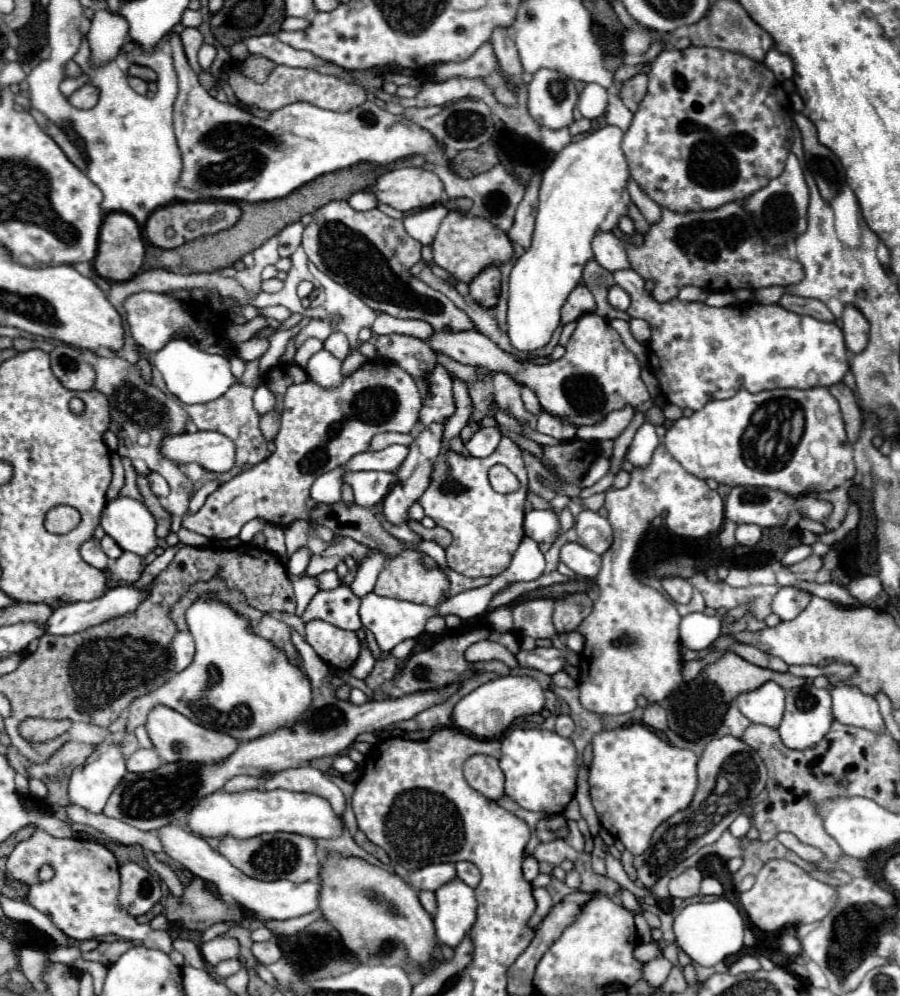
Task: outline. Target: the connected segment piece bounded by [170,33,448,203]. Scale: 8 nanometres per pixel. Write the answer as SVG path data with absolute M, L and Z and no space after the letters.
M178 33L170 35L170 45L180 85L174 105L174 131L182 153L178 185L202 193L206 199L248 203L282 199L324 173L362 161L388 165L404 157L420 155L428 161L448 163L446 153L430 131L414 125L406 117L388 113L374 101L366 101L344 113L300 101L270 113L266 119L258 119L240 105L218 101L202 87L198 75L188 65Z

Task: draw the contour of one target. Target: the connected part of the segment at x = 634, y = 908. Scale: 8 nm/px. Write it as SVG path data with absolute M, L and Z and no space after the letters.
M622 891L622 905L630 911L630 913L642 913L644 909L642 909L642 905L638 903L638 899L630 893L630 891Z

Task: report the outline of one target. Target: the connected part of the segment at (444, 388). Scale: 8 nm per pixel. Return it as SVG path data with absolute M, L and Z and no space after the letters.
M436 365L436 369L430 373L430 399L424 399L422 411L420 411L420 421L424 425L432 421L448 421L450 415L454 413L454 397L452 397L452 379L450 373L442 367Z

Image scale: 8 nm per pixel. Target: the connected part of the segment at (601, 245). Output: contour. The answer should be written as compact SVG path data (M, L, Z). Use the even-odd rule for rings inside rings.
M598 233L592 241L592 249L594 249L594 259L612 273L630 267L626 255L626 243L620 241L614 233Z

